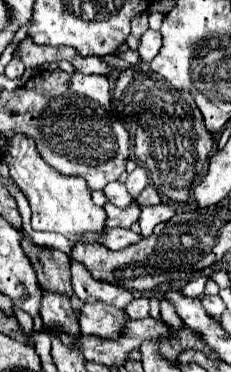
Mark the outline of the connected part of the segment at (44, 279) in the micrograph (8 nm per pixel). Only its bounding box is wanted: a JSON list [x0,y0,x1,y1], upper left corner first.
[18,228,74,296]

